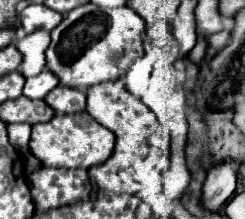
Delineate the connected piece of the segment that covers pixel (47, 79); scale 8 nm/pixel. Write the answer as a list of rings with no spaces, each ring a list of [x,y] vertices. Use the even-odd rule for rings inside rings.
[[[44,70],[38,76],[26,80],[24,96],[34,98],[34,100],[42,100],[52,88],[56,88],[56,84],[58,84],[58,78],[50,70]]]

